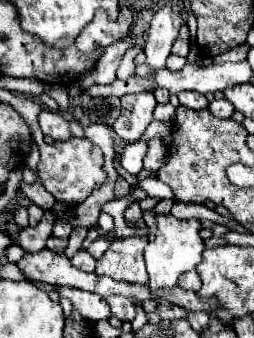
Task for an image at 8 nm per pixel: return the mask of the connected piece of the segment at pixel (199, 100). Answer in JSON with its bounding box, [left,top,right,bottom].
[178,91,208,109]

